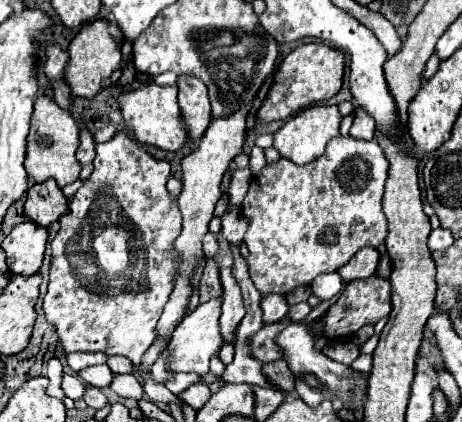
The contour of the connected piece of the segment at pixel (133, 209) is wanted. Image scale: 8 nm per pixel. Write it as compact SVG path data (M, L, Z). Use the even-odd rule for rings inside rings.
M126 132L114 134L108 142L96 144L94 172L68 202L66 216L60 216L60 230L52 240L50 282L44 296L46 320L56 328L66 352L104 352L126 356L144 378L144 392L152 402L180 402L164 384L152 380L150 368L142 368L142 356L156 338L156 324L172 292L174 240L180 234L180 210L168 194L166 182L170 164L156 160Z

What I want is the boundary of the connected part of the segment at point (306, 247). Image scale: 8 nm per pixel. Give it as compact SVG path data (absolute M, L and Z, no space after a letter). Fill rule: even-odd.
M352 136L332 138L326 146L326 152L304 166L298 166L286 158L266 164L264 170L252 178L242 202L242 214L248 218L248 268L250 278L260 294L288 294L298 286L312 284L312 280L322 272L336 272L360 248L382 246L388 232L388 220L382 212L386 176L388 160L380 144L376 140L358 140Z

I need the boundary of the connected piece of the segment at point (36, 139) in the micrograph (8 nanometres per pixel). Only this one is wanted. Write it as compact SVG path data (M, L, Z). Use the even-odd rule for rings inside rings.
M38 96L34 100L34 114L28 134L28 152L26 152L26 172L34 184L42 184L48 178L54 178L58 186L66 186L78 180L80 164L76 160L76 150L80 144L80 128L68 110L62 110L52 98Z

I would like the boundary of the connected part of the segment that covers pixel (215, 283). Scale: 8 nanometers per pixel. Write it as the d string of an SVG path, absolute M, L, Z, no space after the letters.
M208 258L206 268L204 268L204 276L200 280L200 304L208 302L212 298L220 298L220 296L222 296L220 274L218 274L218 268L216 268L214 260Z

